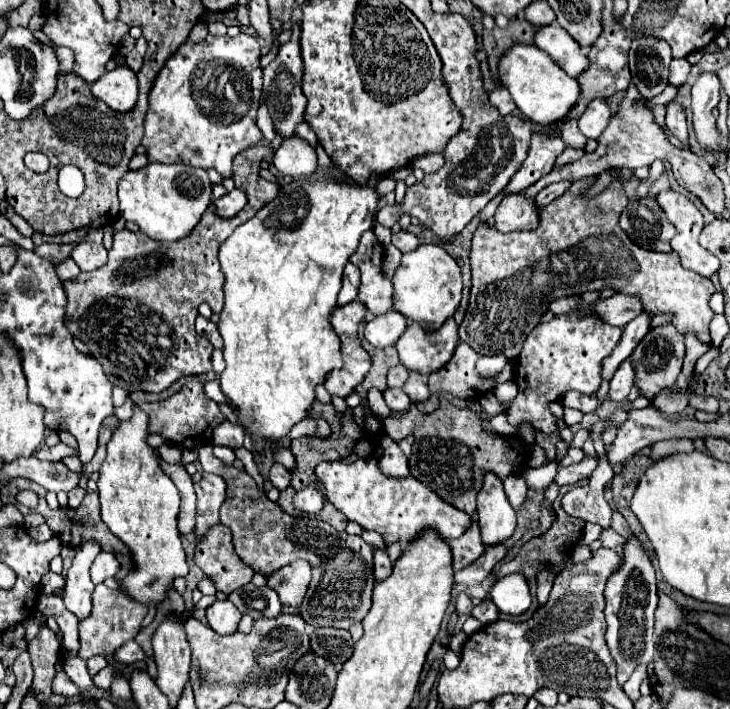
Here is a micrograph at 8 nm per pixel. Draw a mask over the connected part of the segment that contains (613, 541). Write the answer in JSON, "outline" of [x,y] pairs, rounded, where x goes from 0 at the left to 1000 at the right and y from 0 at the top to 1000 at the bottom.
{"outline":[[[827,746],[822,763],[825,763],[825,772],[833,772],[833,774],[849,780],[849,797],[844,800],[844,805],[847,805],[847,803],[852,800],[852,794],[855,794],[855,763],[858,763],[858,760],[849,757],[841,746]]]}

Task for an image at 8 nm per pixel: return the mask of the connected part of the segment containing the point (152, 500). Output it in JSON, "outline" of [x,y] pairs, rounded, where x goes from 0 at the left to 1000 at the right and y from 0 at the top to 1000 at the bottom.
{"outline":[[[184,571],[184,585],[175,594],[164,594],[162,605],[153,614],[153,622],[148,625],[148,639],[145,647],[137,659],[137,676],[134,676],[134,698],[137,698],[137,726],[145,743],[178,774],[184,803],[178,811],[173,811],[164,818],[166,831],[174,834],[181,842],[181,848],[195,850],[195,853],[219,853],[227,845],[230,831],[236,828],[236,819],[241,814],[255,814],[258,811],[258,794],[255,783],[249,774],[247,752],[241,743],[241,729],[244,729],[244,715],[247,715],[247,695],[236,676],[219,661],[216,656],[216,642],[214,633],[200,628],[203,616],[203,585]]]}

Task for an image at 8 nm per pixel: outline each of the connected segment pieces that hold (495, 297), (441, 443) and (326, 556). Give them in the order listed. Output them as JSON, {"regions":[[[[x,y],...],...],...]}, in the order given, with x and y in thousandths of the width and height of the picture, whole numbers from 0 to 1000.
{"regions":[[[[816,250],[795,252],[773,275],[748,289],[740,298],[740,317],[732,326],[685,329],[677,317],[668,317],[668,312],[660,312],[655,317],[644,351],[644,374],[649,385],[647,413],[638,447],[630,458],[630,481],[641,484],[655,501],[693,501],[696,506],[707,506],[715,492],[715,484],[721,481],[726,467],[740,456],[740,447],[751,439],[753,425],[767,419],[797,416],[803,410],[825,410],[833,405],[847,405],[858,416],[877,419],[882,436],[890,444],[921,439],[921,456],[932,470],[951,467],[959,481],[973,481],[970,456],[978,447],[978,439],[970,430],[970,422],[978,413],[975,396],[970,391],[959,391],[937,379],[923,354],[899,357],[868,346],[847,317],[849,300],[860,289],[860,278],[852,267],[852,258],[838,255],[822,275],[805,278],[805,267],[814,255]]],[[[605,563],[603,574],[589,585],[578,585],[567,571],[562,571],[553,585],[532,585],[523,591],[523,602],[532,614],[537,614],[537,608],[551,608],[548,614],[567,611],[564,639],[559,645],[562,670],[586,684],[586,690],[592,690],[605,707],[641,726],[652,724],[652,695],[660,687],[666,664],[677,664],[690,676],[699,667],[715,667],[726,650],[723,630],[715,622],[707,616],[693,619],[685,614],[666,614],[649,580],[622,574],[611,563]]],[[[288,625],[274,630],[271,650],[279,664],[299,667],[312,684],[310,707],[301,718],[301,738],[318,746],[321,774],[337,797],[362,814],[370,814],[386,797],[395,797],[411,786],[427,797],[425,831],[408,862],[422,882],[479,887],[482,879],[501,870],[510,853],[512,831],[510,769],[504,769],[496,757],[482,757],[471,749],[463,752],[433,729],[403,729],[389,724],[381,709],[373,709],[362,693],[353,690],[337,664],[326,664],[323,659],[293,645]]]]}

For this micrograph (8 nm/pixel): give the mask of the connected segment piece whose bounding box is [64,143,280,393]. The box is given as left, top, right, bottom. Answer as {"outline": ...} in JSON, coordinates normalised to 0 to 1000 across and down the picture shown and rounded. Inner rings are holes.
{"outline":[[[356,202],[323,219],[318,252],[334,267],[340,286],[318,309],[301,309],[292,288],[279,299],[268,323],[252,340],[208,340],[197,329],[175,323],[156,329],[156,348],[148,371],[126,385],[110,385],[99,396],[88,396],[93,416],[90,461],[121,487],[153,543],[181,551],[219,554],[255,529],[274,529],[290,520],[290,484],[266,467],[274,427],[288,427],[300,443],[307,430],[307,385],[299,368],[299,351],[315,329],[337,315],[348,300],[373,285],[384,262],[353,247],[362,219],[375,213]],[[345,267],[345,272],[342,272]]]}

